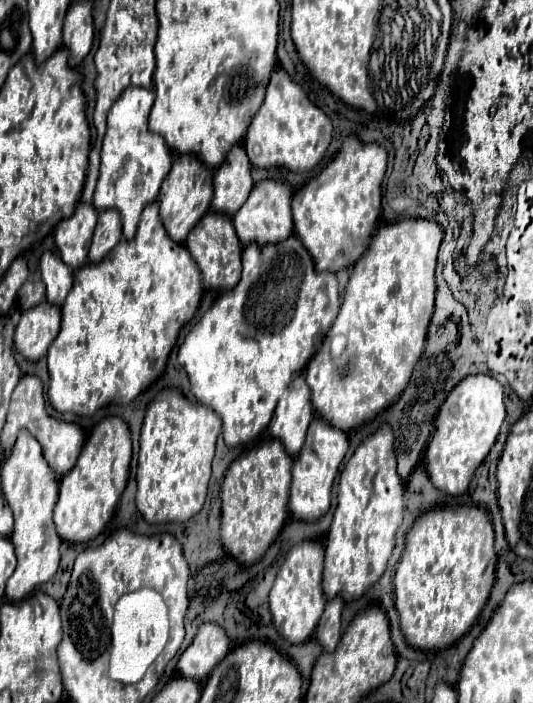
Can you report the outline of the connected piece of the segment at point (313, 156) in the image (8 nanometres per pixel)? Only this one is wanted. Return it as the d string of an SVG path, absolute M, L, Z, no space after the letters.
M277 67L269 79L265 99L261 109L255 113L247 135L245 151L251 165L259 169L285 165L291 171L309 171L325 155L333 135L333 125L329 117L309 101L307 93L289 79L285 69Z

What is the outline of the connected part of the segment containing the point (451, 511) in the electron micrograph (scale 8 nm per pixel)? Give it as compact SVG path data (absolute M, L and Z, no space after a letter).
M477 505L433 507L405 533L403 555L395 569L395 607L411 647L445 649L469 631L495 581L493 541L491 519Z

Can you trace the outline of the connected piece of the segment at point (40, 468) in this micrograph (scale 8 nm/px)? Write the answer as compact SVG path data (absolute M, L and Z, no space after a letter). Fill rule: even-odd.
M25 429L19 431L13 449L3 457L1 463L1 479L3 479L3 495L13 511L15 527L11 533L11 543L17 553L17 569L7 581L7 599L21 601L35 587L49 583L61 563L61 537L55 531L53 523L53 507L59 497L59 481L49 463L43 457L41 445L33 435Z

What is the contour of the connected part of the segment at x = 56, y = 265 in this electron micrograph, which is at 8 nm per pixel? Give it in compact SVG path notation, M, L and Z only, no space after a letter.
M43 253L41 261L39 261L39 269L41 269L41 281L45 283L47 301L53 305L61 305L73 283L71 267L65 267L65 263L61 263L59 255Z

